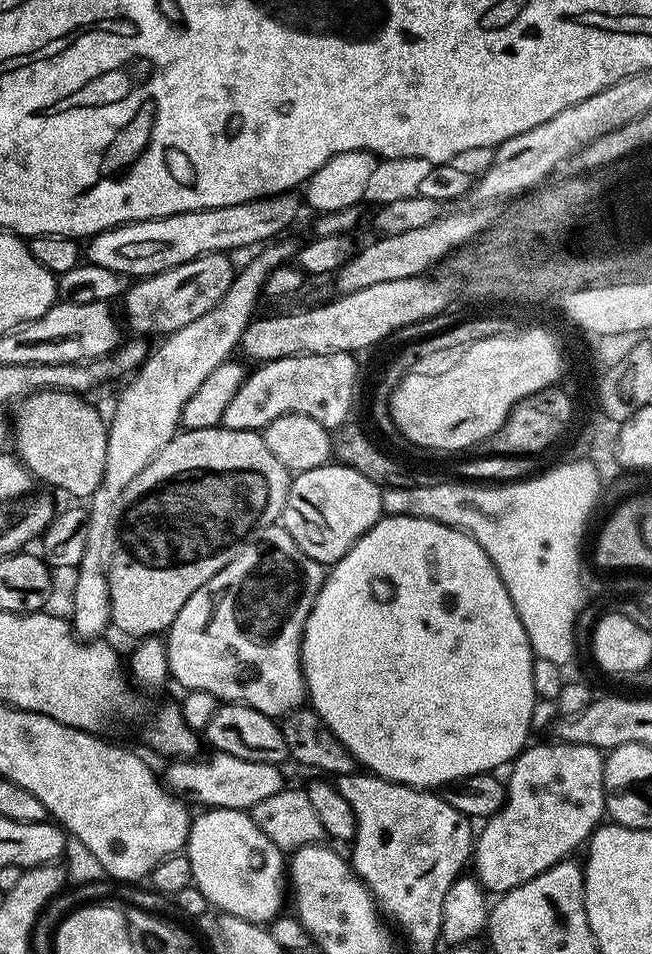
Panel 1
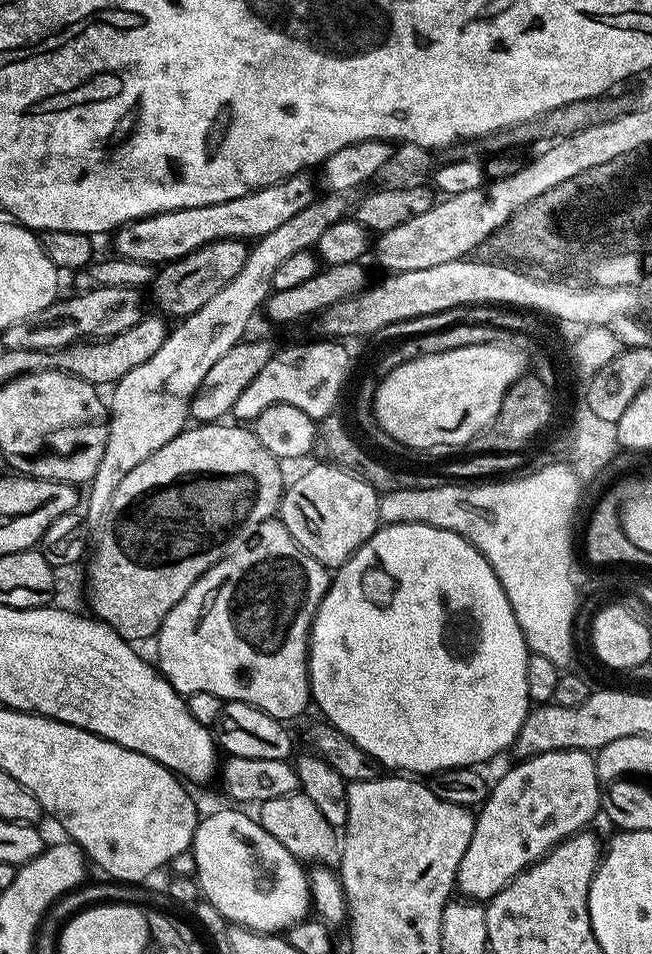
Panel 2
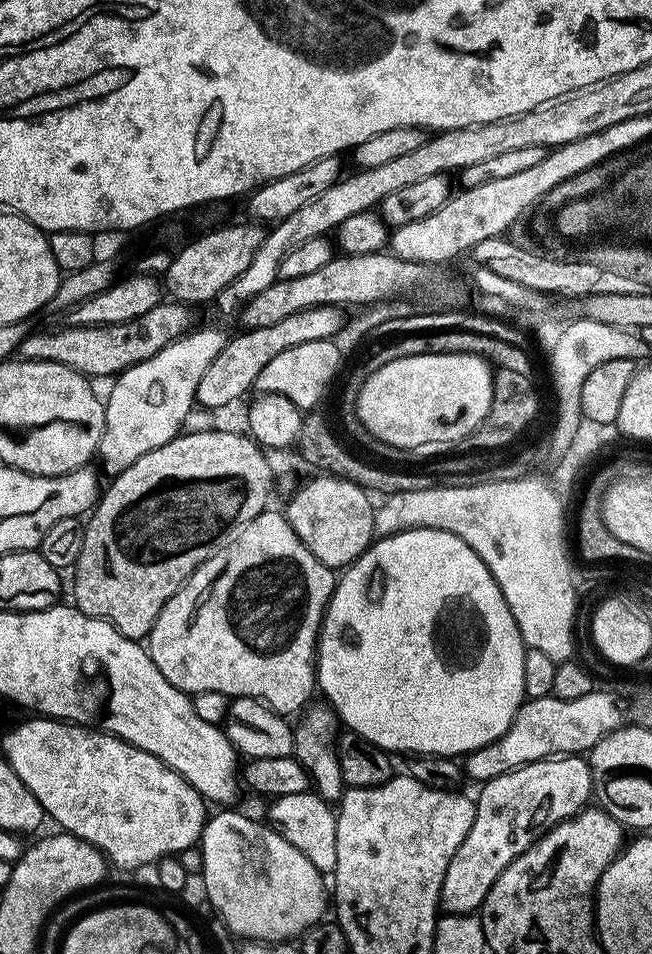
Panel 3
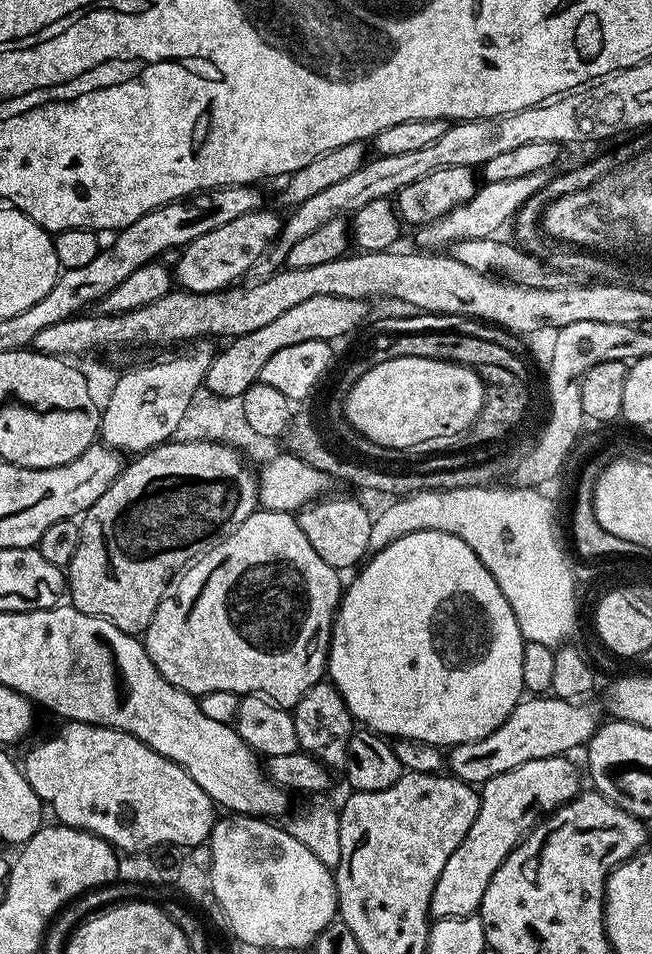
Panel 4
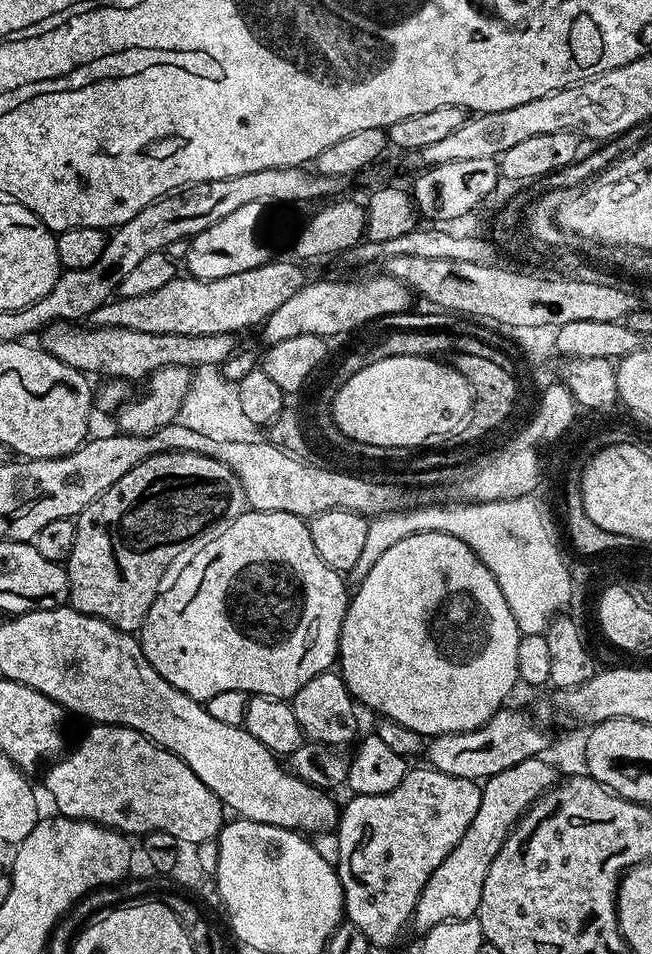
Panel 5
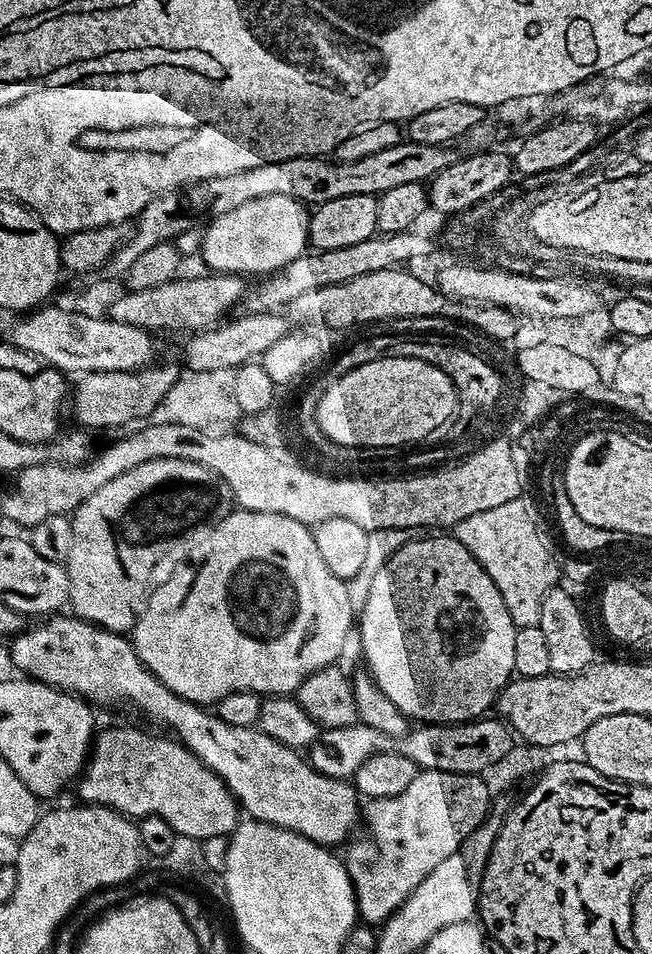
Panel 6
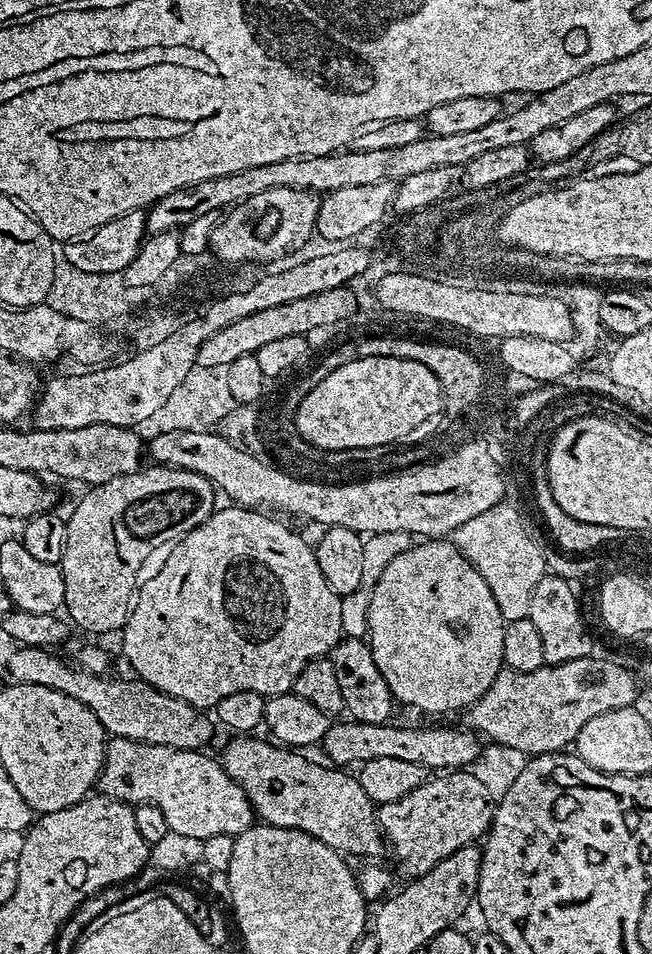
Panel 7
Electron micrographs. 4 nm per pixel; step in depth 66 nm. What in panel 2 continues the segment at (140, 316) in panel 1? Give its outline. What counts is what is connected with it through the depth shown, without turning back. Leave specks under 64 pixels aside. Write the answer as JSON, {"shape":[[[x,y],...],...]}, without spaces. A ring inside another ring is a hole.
{"shape":[[[219,240],[194,250],[180,260],[163,265],[157,271],[160,273],[157,274],[156,285],[152,288],[152,296],[161,308],[157,309],[168,318],[183,318],[194,314],[194,310],[202,310],[204,303],[214,298],[214,294],[218,294],[218,290],[222,290],[222,286],[226,286],[226,282],[230,282],[230,278],[234,278],[238,270],[242,270],[248,250],[249,245],[245,241]]]}

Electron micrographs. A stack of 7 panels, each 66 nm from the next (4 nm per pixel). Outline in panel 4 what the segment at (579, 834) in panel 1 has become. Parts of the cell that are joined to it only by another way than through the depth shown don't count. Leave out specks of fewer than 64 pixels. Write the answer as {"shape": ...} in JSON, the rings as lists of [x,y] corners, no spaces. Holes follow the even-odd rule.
{"shape":[[[567,755],[551,756],[550,758],[538,758],[534,762],[522,762],[514,770],[506,770],[506,774],[498,774],[490,778],[479,789],[480,805],[478,806],[478,818],[474,818],[474,826],[466,830],[466,838],[450,854],[450,859],[438,874],[438,882],[434,886],[434,894],[430,898],[430,913],[436,920],[446,918],[458,918],[459,916],[470,916],[480,911],[482,894],[486,894],[486,886],[490,886],[490,878],[502,866],[502,862],[520,841],[540,823],[541,819],[553,812],[562,805],[568,804],[574,797],[580,795],[580,772],[571,764]]]}

